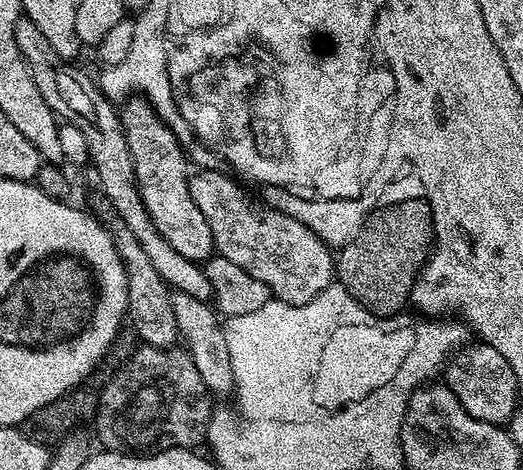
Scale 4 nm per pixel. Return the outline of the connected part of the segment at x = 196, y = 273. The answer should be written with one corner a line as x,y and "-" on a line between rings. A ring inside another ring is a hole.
20,19
16,22
16,46
20,46
20,54
32,74
32,82
36,82
36,90
40,90
40,98
48,102
59,121
76,126
80,134
84,134
84,142
90,151
89,167
98,175
98,184
106,195
106,202
113,208
117,219
120,219
132,230
136,242
140,242
140,250
148,254
156,274
160,274
163,282
170,285
174,292
183,292
192,298
206,302
212,297
212,286
208,286
205,271
195,261
180,258
168,242
156,230
144,202
140,198
140,190
134,182
134,163
132,150
128,150
128,138
124,134
124,126
119,109
103,96
102,89
93,79
90,80
80,69
72,67
71,61
60,58
56,50
52,50
48,38
40,34
39,27
31,20

